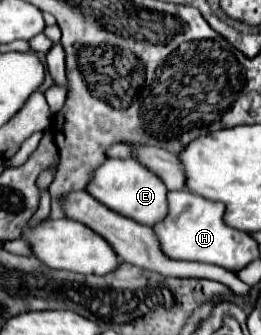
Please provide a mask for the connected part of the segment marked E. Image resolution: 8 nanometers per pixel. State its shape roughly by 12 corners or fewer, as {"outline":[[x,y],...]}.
{"outline":[[109,158],[87,192],[145,226],[169,214],[165,182]]}

